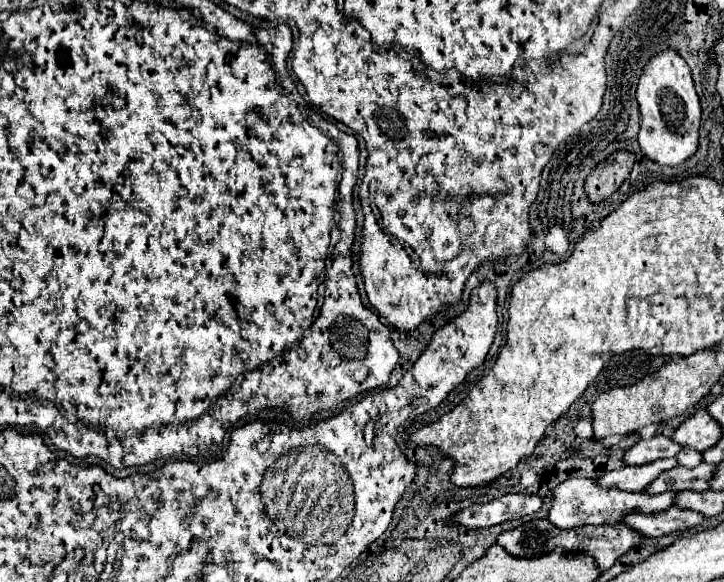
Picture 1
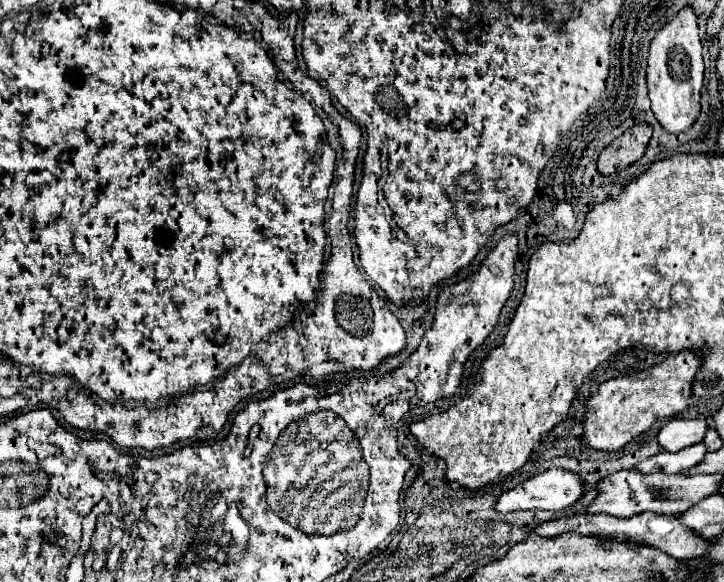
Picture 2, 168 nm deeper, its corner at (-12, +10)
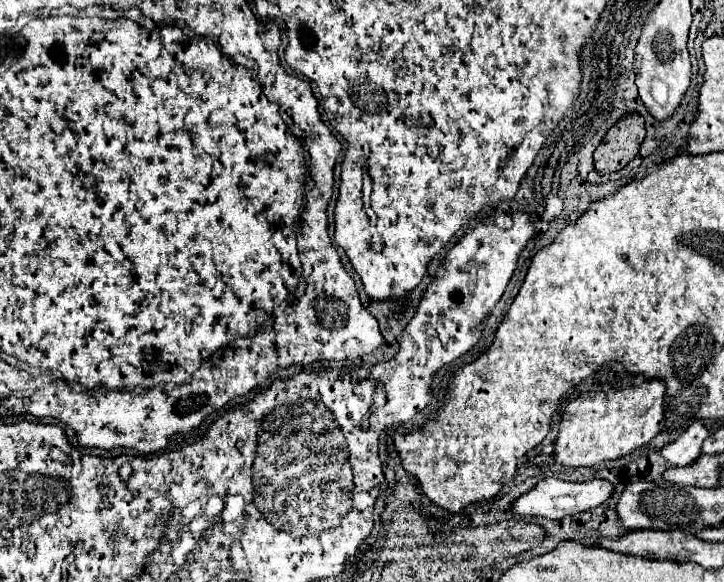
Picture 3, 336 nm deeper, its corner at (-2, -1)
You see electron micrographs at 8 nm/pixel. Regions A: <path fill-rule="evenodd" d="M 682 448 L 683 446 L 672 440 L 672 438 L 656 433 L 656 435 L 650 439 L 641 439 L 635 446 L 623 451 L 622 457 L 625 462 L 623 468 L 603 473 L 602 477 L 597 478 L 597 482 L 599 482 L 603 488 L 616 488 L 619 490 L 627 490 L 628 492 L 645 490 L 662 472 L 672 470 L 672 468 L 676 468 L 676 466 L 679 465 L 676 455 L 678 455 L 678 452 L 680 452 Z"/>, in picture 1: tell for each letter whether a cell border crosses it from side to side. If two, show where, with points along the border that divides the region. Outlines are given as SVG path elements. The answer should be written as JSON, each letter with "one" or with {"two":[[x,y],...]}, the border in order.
{"A":{"two":[[675,457],[656,459],[641,465],[625,465]]}}

